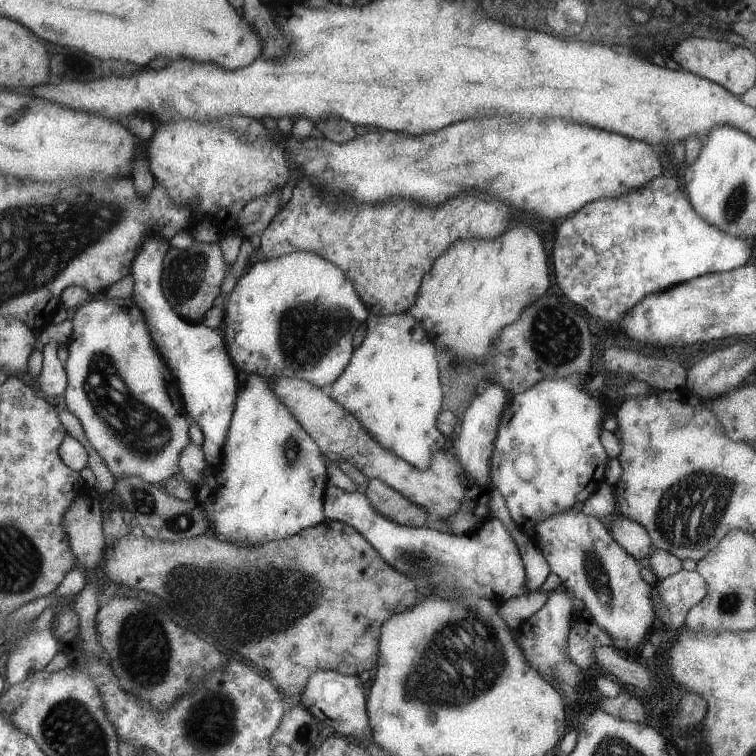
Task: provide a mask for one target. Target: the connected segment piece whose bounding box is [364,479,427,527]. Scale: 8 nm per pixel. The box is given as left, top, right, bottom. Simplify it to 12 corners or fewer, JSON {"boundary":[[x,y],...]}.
{"boundary":[[367,479],[364,495],[387,520],[423,527],[427,511],[390,485]]}

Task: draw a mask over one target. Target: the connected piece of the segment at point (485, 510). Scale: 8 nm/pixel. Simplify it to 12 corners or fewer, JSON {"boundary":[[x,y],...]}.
{"boundary":[[491,485],[465,488],[461,506],[444,521],[457,536],[475,531],[490,516]]}

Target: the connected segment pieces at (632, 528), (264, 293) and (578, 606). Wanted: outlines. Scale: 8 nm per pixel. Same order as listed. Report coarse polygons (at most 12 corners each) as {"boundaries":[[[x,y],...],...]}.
{"boundaries":[[[629,518],[609,524],[611,536],[635,560],[653,551],[650,535]],[[312,252],[241,273],[221,332],[241,374],[331,384],[370,314]],[[572,598],[565,658],[588,672],[599,646],[613,647],[581,598]]]}

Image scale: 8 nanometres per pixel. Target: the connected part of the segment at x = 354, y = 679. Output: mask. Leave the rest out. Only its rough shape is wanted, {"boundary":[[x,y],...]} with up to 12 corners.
{"boundary":[[315,670],[298,694],[320,725],[369,738],[357,675]]}

